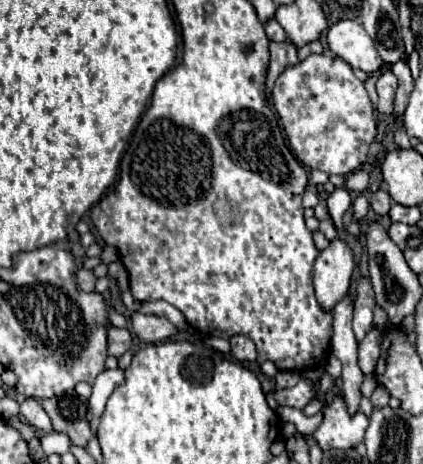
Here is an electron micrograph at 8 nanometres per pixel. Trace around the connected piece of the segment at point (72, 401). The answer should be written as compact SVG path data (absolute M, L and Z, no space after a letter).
M63 395L43 399L43 409L51 417L53 431L69 435L71 443L85 447L91 439L91 427L87 421L87 399L79 395Z

